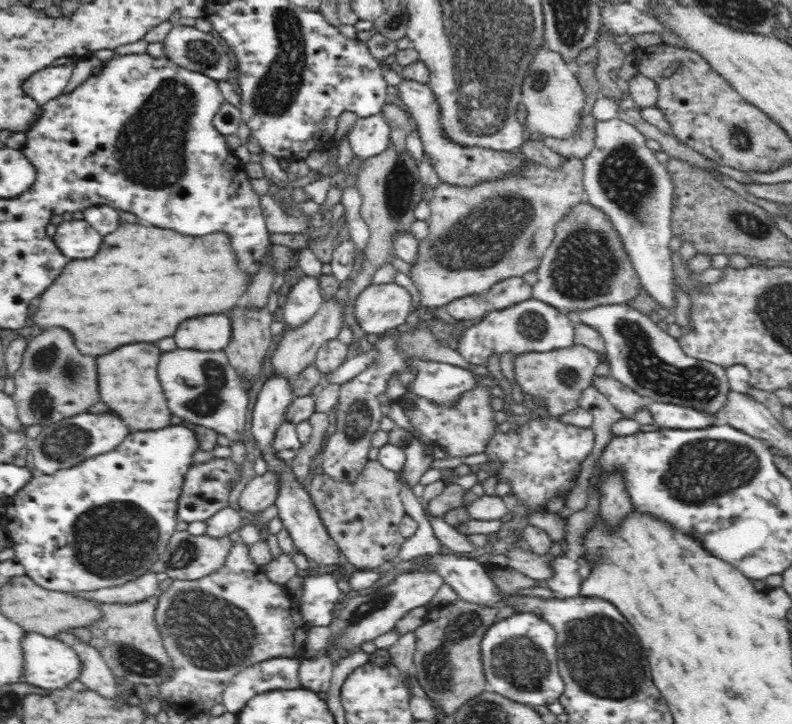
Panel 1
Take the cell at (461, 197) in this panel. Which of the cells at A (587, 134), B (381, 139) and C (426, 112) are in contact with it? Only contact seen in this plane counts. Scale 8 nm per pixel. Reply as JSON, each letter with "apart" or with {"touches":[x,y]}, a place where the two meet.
{"A":{"touches":[575,157]},"B":"apart","C":{"touches":[470,186]}}

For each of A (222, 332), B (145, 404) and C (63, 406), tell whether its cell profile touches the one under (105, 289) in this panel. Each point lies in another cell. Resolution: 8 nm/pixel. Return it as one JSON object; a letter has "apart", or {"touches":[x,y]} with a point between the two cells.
{"A":{"touches":[198,316]},"B":{"touches":[125,344]},"C":{"touches":[72,338]}}

